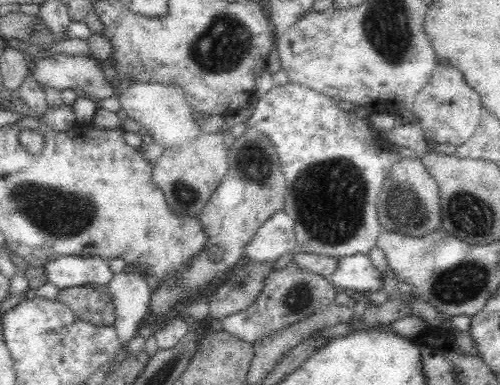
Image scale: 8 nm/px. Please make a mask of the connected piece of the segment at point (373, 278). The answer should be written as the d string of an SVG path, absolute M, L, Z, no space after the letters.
M352 254L340 257L337 271L331 282L336 288L348 288L357 292L377 292L383 289L384 276L371 262L368 254Z

